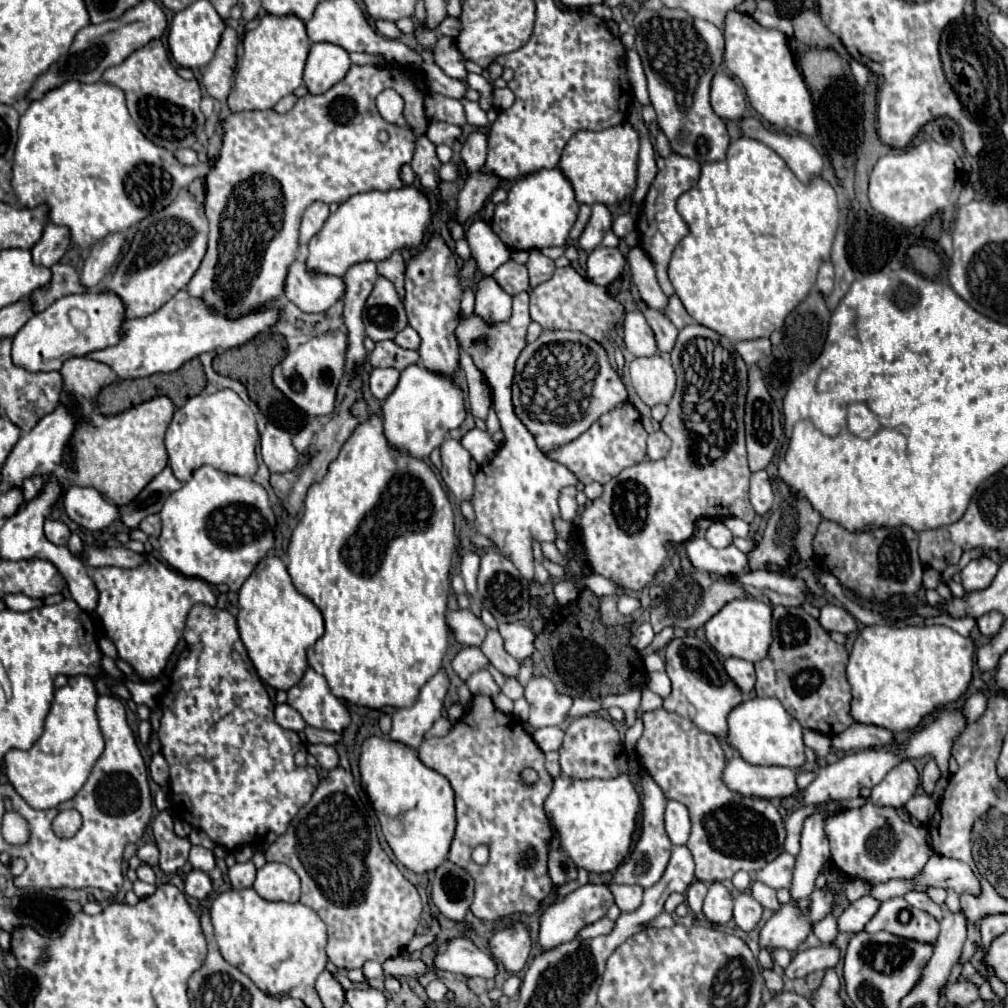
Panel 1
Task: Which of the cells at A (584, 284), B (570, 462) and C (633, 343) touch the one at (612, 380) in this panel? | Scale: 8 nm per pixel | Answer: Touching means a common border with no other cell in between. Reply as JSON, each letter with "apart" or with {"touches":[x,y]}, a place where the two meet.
{"A":{"touches":[579,331]},"B":{"touches":[587,428]},"C":"apart"}

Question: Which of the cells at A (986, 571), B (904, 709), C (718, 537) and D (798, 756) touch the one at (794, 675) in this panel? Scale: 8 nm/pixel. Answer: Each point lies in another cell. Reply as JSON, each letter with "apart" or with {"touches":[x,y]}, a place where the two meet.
{"A":"apart","B":{"touches":[850,689]},"C":"apart","D":{"touches":[783,707]}}

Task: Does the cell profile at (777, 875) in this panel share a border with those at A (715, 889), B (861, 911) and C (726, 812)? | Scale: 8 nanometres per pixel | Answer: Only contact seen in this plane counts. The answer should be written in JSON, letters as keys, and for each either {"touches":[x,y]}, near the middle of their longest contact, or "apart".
{"A":"apart","B":"apart","C":{"touches":[767,862]}}

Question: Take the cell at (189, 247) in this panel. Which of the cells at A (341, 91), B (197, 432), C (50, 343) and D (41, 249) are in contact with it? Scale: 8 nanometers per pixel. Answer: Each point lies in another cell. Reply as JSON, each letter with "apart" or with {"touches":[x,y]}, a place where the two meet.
{"A":{"touches":[207,244]},"B":"apart","C":{"touches":[120,298]},"D":"apart"}

